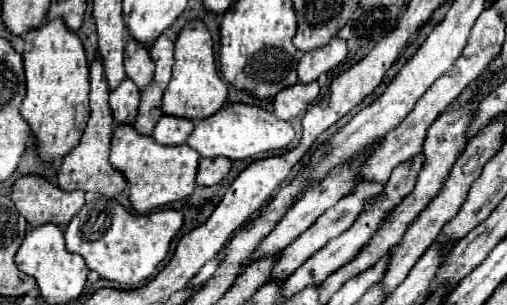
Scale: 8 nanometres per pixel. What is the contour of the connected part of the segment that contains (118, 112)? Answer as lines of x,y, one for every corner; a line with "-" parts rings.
124,80
112,94
110,94
110,110
116,124
134,124
138,114
140,90
132,80

